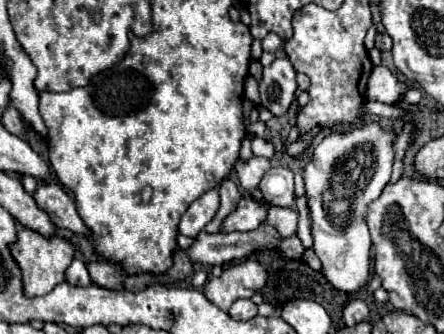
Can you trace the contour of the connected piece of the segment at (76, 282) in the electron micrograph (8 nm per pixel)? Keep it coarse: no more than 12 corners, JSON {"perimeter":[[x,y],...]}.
{"perimeter":[[73,260],[65,278],[73,286],[91,284],[87,266]]}

